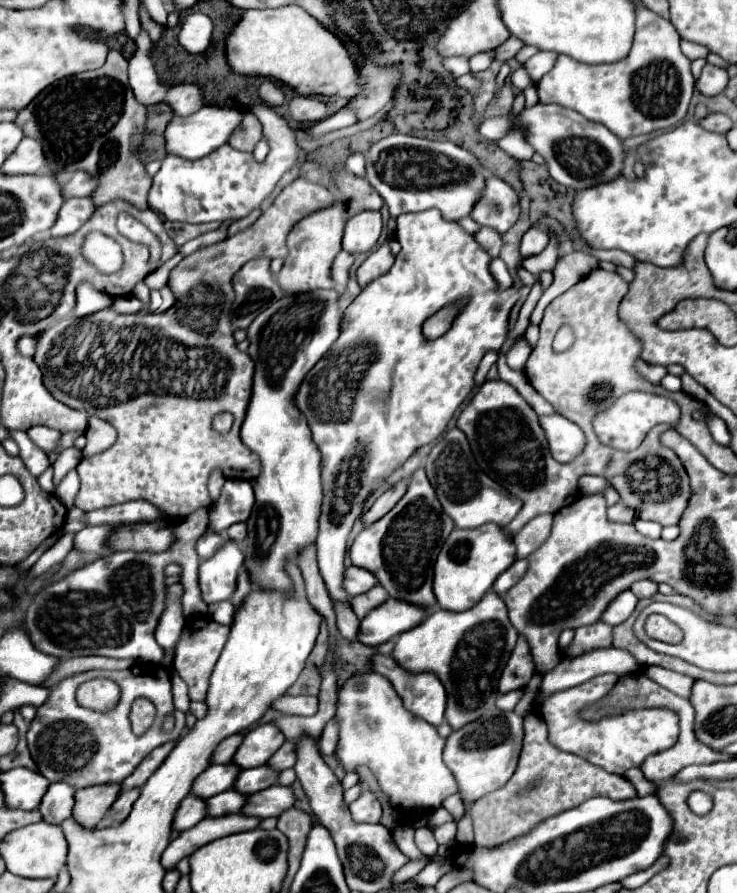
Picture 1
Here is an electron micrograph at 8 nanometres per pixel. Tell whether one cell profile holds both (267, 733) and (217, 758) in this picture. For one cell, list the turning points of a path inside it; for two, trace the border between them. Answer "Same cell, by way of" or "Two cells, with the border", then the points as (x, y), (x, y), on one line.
Two cells, with the border (231, 763), (232, 758), (235, 756), (236, 750), (241, 746), (242, 740), (244, 739), (243, 733)

